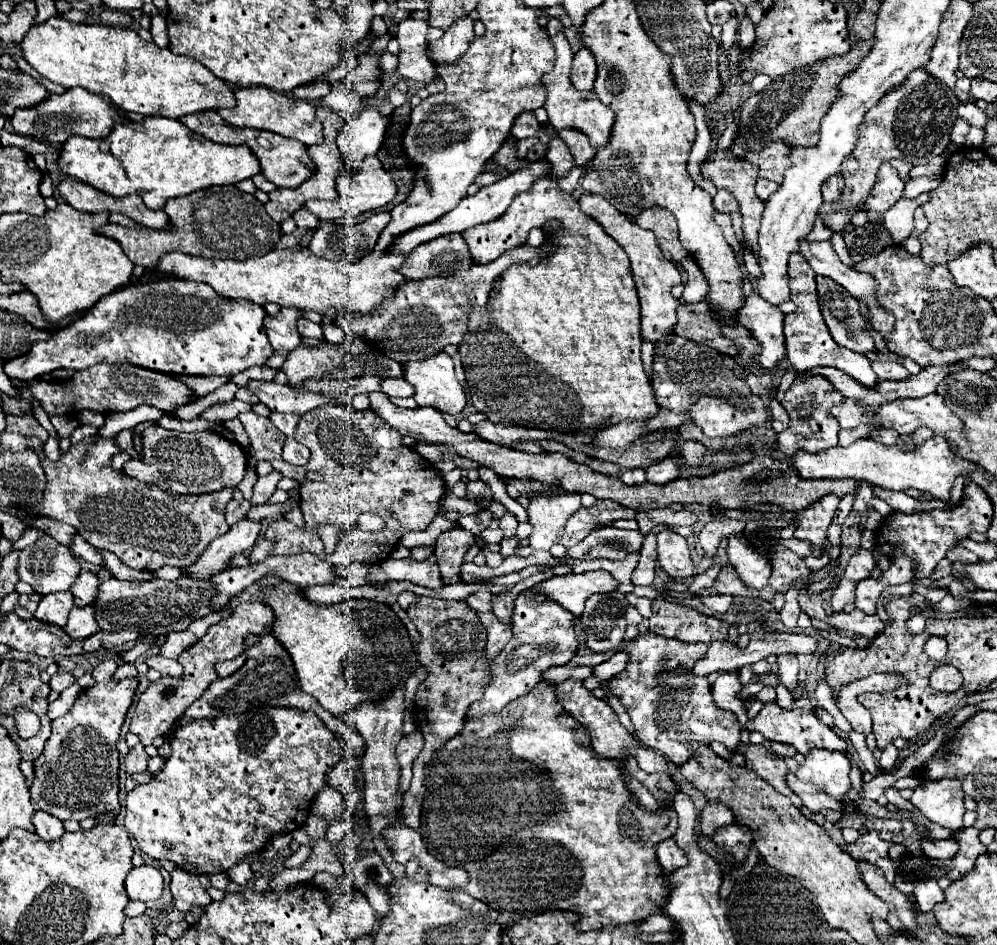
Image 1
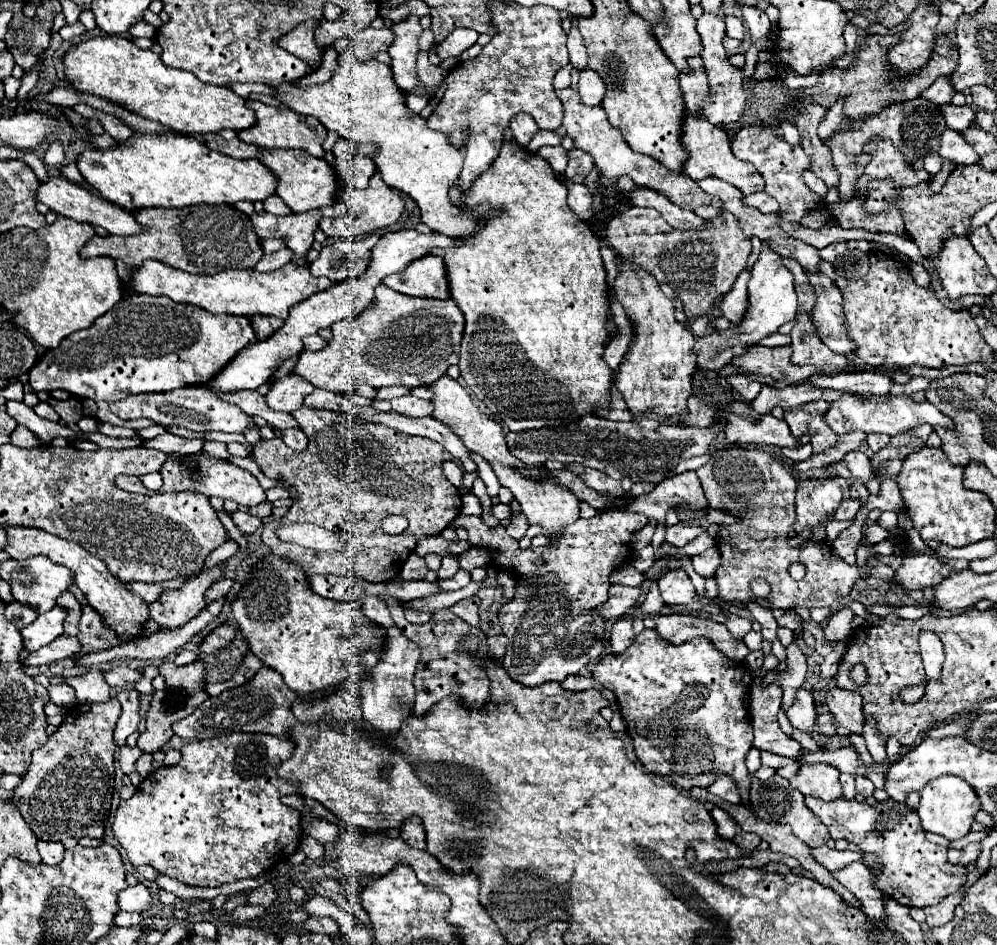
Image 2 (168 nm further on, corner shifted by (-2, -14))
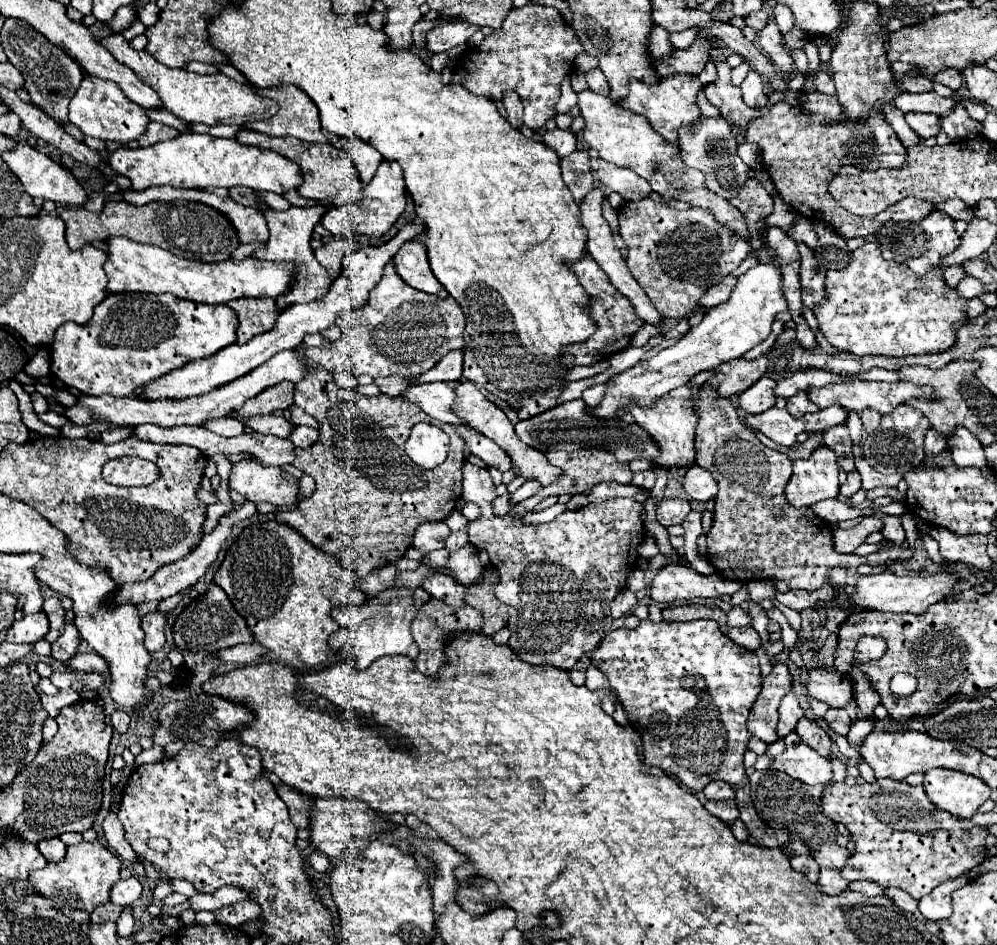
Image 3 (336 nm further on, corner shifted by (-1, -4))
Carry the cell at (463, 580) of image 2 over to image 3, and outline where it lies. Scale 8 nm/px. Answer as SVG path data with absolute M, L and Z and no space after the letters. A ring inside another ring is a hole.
M419 566L417 570L409 570L409 572L397 572L397 584L393 584L389 592L379 592L377 596L367 598L365 604L361 606L341 606L331 610L333 620L341 628L351 628L355 632L355 642L345 648L345 654L353 654L357 658L359 670L369 668L373 660L387 654L403 654L409 658L417 658L419 648L411 634L411 622L415 618L415 614L411 614L411 600L413 600L413 592L421 586L423 578L429 574L433 574L433 570L427 566ZM379 610L383 610L383 615L379 615Z

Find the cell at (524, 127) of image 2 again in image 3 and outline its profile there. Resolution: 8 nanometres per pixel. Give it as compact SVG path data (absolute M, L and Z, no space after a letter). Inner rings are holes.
M513 90L503 92L501 102L503 102L505 110L507 110L507 120L511 122L511 126L519 128L521 126L521 118L523 118L523 104L521 104L521 98L517 96L517 92L513 92Z

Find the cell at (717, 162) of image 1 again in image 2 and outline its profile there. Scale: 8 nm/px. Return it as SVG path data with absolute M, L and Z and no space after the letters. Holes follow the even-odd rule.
M686 114L684 118L684 126L682 126L682 144L686 146L686 150L690 150L690 158L684 164L684 172L692 178L692 180L702 180L706 176L716 176L724 182L730 182L732 186L736 186L738 190L742 190L744 196L764 190L764 178L762 174L758 174L758 170L744 160L738 160L732 150L730 150L730 138L726 128L714 126L710 124L706 118L698 120L690 114Z

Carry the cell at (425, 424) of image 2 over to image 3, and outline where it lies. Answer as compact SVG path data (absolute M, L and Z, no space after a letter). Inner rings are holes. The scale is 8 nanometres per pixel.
M455 426L457 432L461 432L461 436L465 438L465 444L469 444L469 450L471 454L479 456L487 466L491 468L497 468L501 472L507 472L507 470L515 470L513 468L513 462L509 460L509 456L489 438L485 438L483 434L473 434L469 430L465 430L465 426Z

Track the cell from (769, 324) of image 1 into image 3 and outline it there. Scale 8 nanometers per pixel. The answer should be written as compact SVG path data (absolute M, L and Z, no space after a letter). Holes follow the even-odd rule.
M725 276L719 284L715 284L713 288L709 288L705 292L705 296L701 296L699 304L701 306L707 306L707 308L713 308L717 304L723 304L729 300L729 294L731 294L731 284L737 284L737 278L735 276Z

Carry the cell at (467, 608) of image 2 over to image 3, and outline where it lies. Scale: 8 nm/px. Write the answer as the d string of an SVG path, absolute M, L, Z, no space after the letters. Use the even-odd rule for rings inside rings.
M431 574L423 580L423 590L427 590L433 598L443 600L449 606L463 606L463 594L465 594L465 586L461 586L459 582L455 582L451 576L447 574Z

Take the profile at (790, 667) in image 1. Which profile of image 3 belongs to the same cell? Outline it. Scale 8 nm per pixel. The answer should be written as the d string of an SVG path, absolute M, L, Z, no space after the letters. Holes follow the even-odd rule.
M801 718L801 722L797 724L797 730L799 738L813 750L817 750L821 756L831 756L831 738L827 736L825 730L821 730L815 722L807 720L807 718Z

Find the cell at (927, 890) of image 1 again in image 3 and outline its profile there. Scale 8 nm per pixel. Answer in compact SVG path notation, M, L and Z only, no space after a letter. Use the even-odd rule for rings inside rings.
M965 878L949 880L919 900L919 912L925 916L925 920L937 922L951 914L951 892L963 884L959 880L965 880Z

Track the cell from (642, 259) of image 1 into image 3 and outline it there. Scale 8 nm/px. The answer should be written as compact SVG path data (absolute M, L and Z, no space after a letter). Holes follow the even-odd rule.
M683 386L677 390L671 390L669 394L661 396L653 408L639 408L637 404L629 406L629 412L633 414L635 422L649 432L649 436L657 442L659 446L659 456L655 464L659 468L687 468L695 464L695 450L693 450L693 436L695 436L695 426L697 426L697 414L691 408L693 402L699 398L699 388L695 386Z

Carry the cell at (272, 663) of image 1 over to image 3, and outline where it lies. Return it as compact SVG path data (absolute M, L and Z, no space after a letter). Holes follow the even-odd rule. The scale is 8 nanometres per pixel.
M205 692L191 696L189 700L181 700L181 702L169 702L161 712L159 712L159 724L153 728L151 740L153 740L153 748L147 752L139 754L139 764L147 764L147 762L159 762L163 758L163 748L175 740L197 740L201 738L207 730L215 730L215 732L227 732L227 730L235 730L241 728L245 724L249 724L253 718L253 712L241 704L233 704L229 700L217 698L217 696L209 696Z

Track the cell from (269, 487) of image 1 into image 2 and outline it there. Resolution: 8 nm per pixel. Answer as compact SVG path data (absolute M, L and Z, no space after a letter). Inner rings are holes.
M238 510L238 512L232 512L230 516L232 516L234 524L236 524L244 534L252 534L252 532L256 532L256 528L260 528L260 526L264 524L262 518L256 518L256 516L240 516L240 510Z

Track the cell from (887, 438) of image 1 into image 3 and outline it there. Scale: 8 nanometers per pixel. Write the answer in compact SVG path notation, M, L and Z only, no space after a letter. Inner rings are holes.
M865 410L865 412L861 412L861 420L863 420L863 428L867 432L873 432L881 422L881 414L877 410Z

